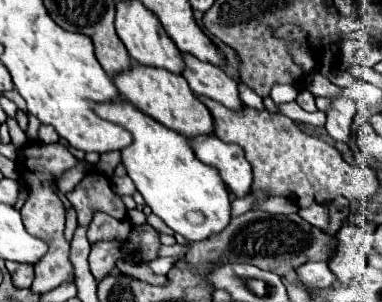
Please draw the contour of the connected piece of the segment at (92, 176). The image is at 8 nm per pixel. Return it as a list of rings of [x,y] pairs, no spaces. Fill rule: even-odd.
[[[88,172],[66,198],[78,214],[78,226],[88,226],[96,210],[102,210],[118,220],[126,218],[126,208],[120,196],[114,194],[110,180],[100,172]]]

